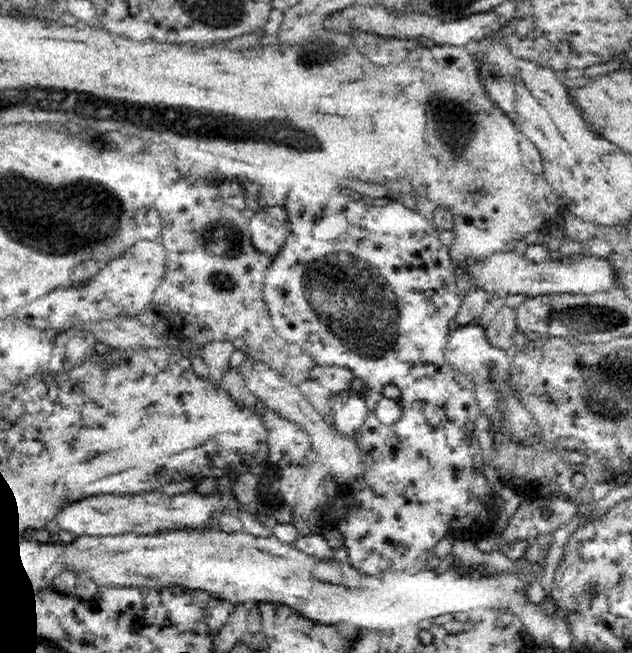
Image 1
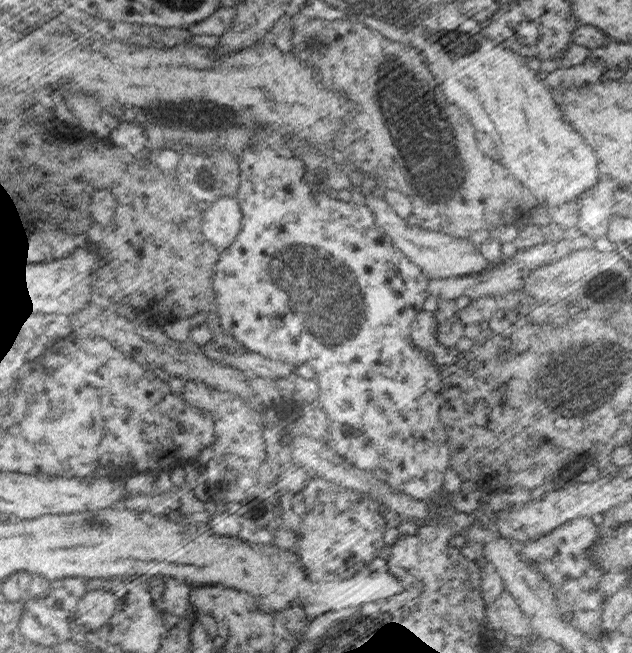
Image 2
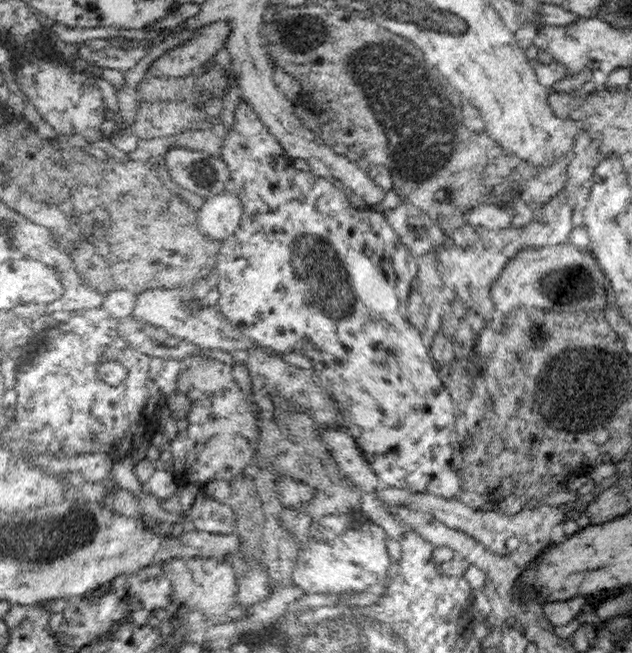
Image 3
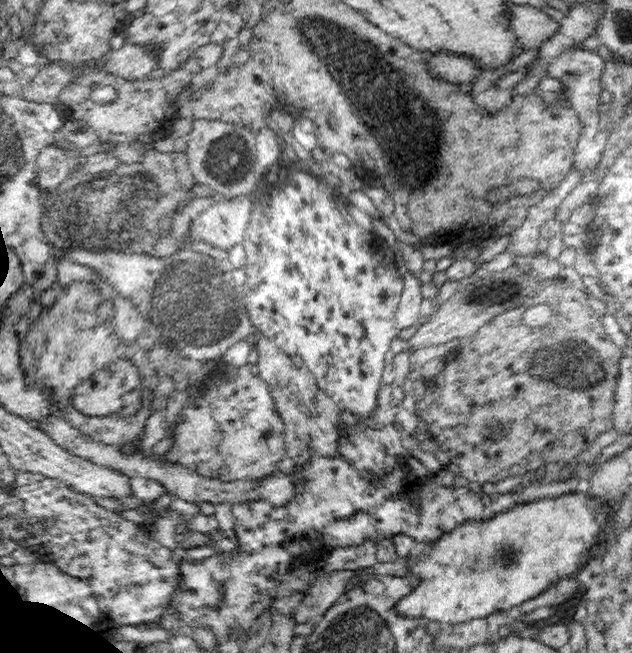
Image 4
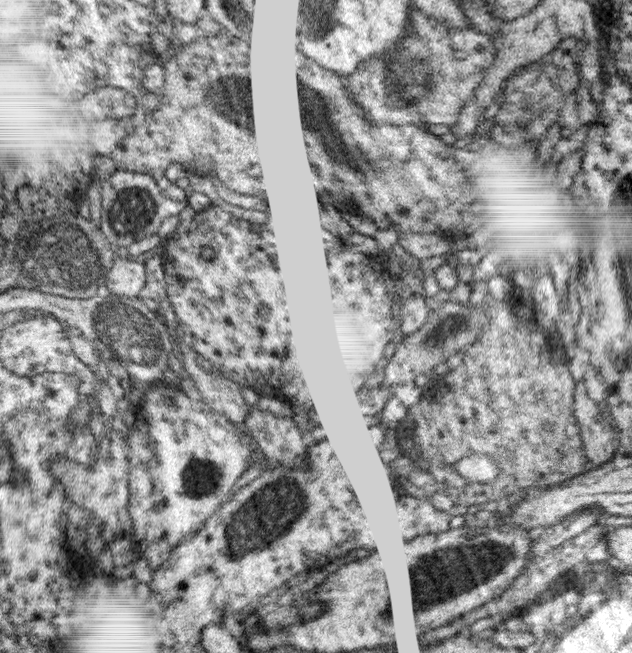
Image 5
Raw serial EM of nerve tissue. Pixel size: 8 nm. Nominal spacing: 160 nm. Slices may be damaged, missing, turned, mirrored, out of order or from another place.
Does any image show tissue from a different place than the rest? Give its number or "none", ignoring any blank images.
none

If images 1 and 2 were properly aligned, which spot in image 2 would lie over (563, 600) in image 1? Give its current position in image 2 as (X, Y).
(523, 594)

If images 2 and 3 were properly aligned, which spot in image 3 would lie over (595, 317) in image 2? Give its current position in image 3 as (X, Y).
(591, 320)

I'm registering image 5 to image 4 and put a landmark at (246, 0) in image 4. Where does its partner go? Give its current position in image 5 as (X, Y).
(159, 57)

